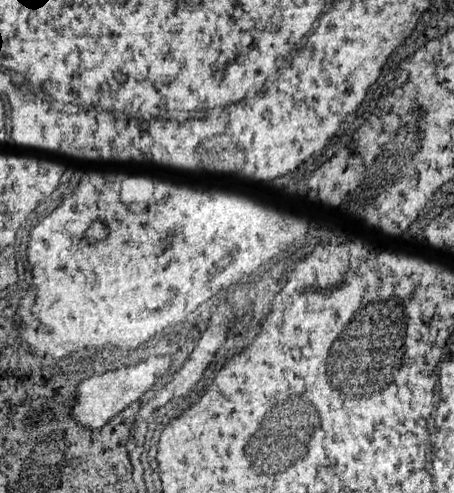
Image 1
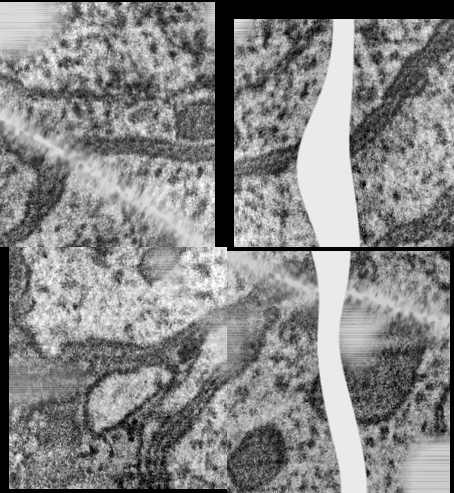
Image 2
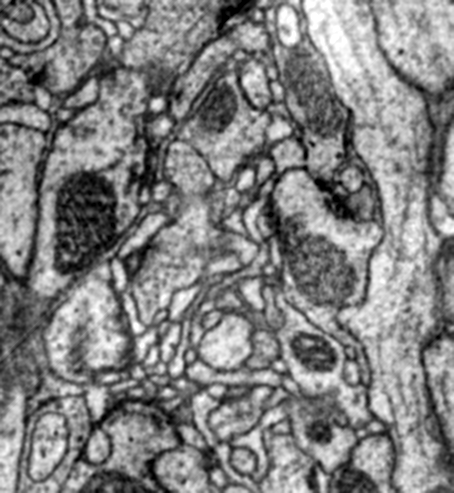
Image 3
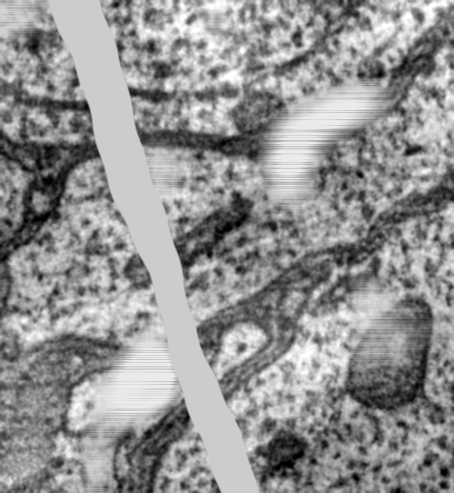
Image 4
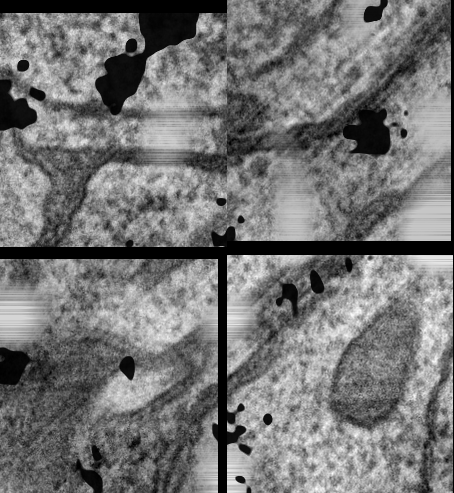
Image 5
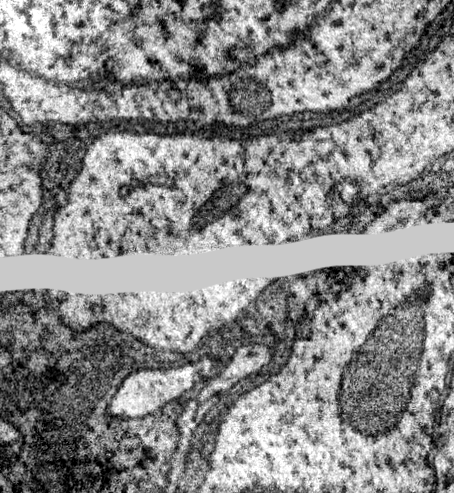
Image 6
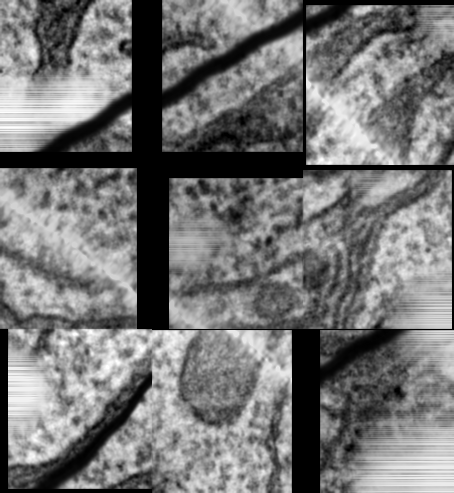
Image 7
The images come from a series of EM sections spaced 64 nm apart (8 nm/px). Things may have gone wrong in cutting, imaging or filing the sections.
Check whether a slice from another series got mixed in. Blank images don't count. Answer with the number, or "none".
3

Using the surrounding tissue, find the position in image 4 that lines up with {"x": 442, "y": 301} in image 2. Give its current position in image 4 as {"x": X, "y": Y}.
{"x": 453, "y": 293}

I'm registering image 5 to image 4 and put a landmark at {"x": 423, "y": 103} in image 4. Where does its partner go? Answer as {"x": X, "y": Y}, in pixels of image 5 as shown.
{"x": 402, "y": 103}

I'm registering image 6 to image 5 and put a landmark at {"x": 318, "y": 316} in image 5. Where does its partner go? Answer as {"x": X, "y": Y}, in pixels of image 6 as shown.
{"x": 321, "y": 323}

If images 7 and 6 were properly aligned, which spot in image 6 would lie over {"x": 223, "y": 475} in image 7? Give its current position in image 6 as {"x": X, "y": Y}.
{"x": 380, "y": 488}

